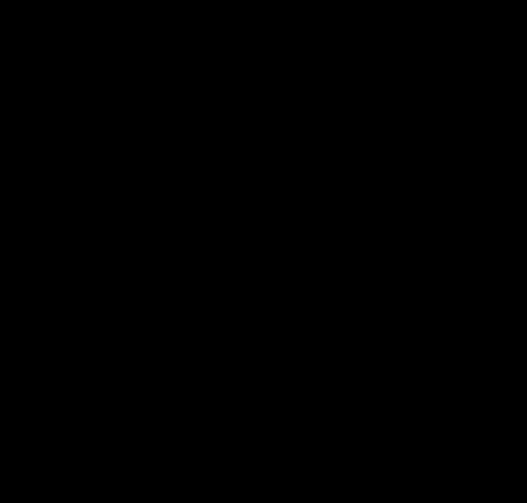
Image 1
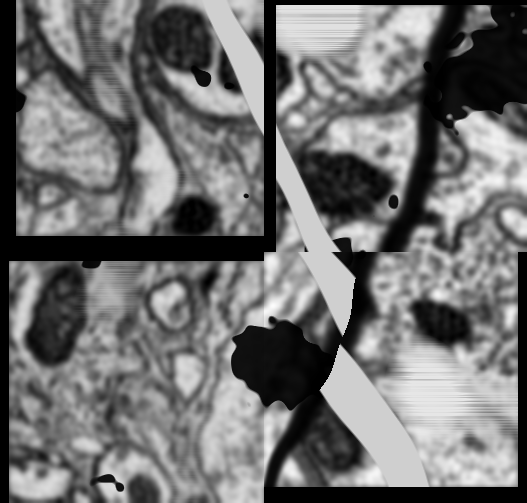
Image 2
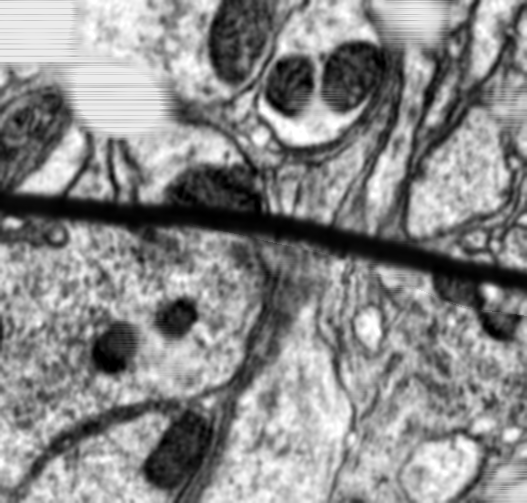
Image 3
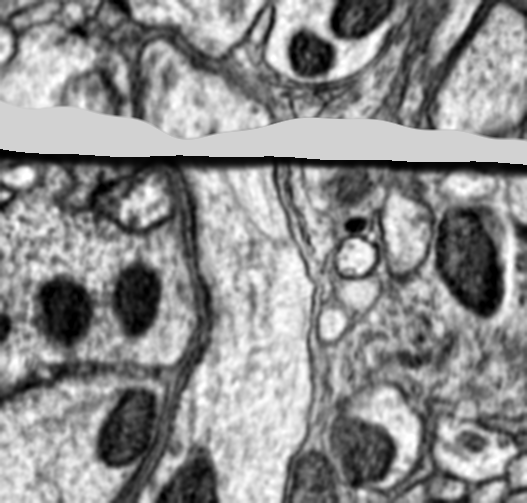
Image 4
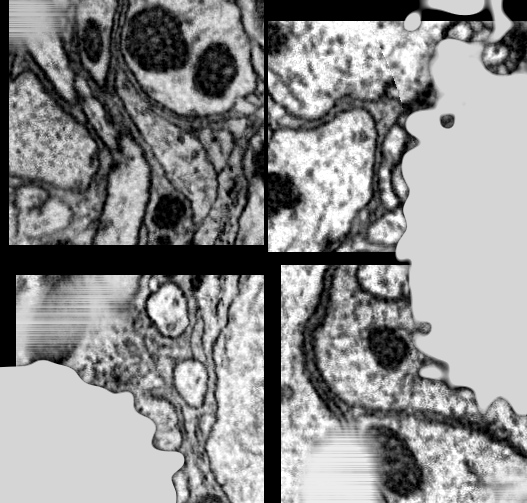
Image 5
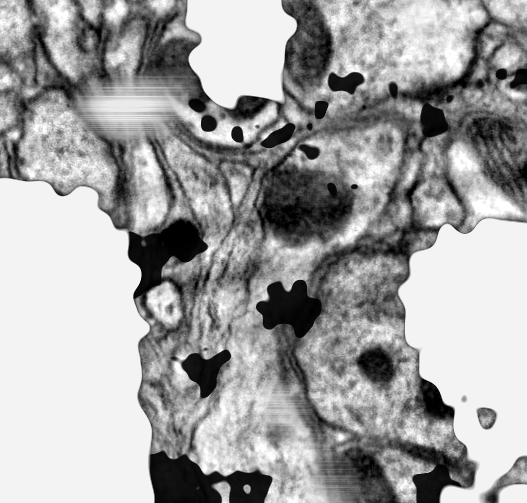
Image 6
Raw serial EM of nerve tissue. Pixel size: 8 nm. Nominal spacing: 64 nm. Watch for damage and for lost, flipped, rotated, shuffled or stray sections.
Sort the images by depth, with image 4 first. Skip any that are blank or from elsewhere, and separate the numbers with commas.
4, 5, 2, 6, 3

